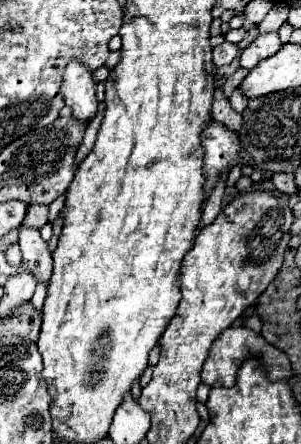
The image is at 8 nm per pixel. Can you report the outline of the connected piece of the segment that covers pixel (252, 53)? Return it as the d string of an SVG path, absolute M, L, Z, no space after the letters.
M270 32L270 34L260 34L242 54L240 54L240 66L246 70L252 70L260 60L274 56L280 50L282 42L278 32Z

